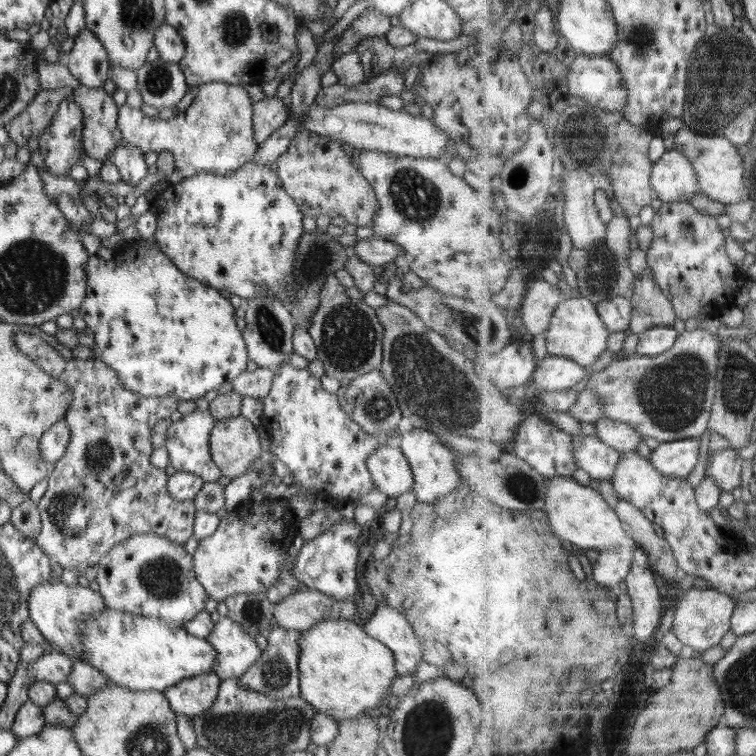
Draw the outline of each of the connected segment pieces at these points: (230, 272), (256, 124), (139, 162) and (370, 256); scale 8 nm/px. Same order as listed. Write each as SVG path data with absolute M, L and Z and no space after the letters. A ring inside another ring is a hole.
M250 161L229 175L206 171L193 174L161 192L154 198L153 206L157 227L151 242L157 244L186 276L247 299L257 296L262 288L272 292L292 278L292 264L303 234L304 218L270 165L262 166Z
M265 97L253 104L253 131L255 143L264 142L289 118L287 99Z
M124 140L109 154L109 160L118 168L121 180L127 185L135 185L148 174L148 165L141 150Z
M377 237L359 240L354 245L354 250L349 248L348 250L352 255L356 255L357 259L367 262L378 269L386 262L393 262L401 253L402 246L391 240Z

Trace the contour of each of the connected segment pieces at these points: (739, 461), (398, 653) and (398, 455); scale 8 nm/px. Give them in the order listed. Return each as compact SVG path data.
M729 448L713 453L707 476L716 478L725 491L738 490L744 484L744 462L746 458L738 449Z
M390 606L378 608L363 629L394 653L397 676L413 674L422 660L421 641L407 618Z
M395 444L380 445L366 461L375 486L393 501L414 484L412 470L402 449Z

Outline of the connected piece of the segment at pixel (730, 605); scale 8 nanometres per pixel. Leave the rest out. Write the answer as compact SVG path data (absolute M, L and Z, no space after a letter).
M692 587L686 594L682 595L676 606L674 630L682 640L696 650L696 653L710 650L726 638L728 632L733 632L733 618L737 612L736 599L719 588L700 590Z

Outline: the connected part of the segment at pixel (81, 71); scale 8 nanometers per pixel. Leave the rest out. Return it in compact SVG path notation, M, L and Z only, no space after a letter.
M80 31L69 53L68 69L81 85L98 88L108 80L108 54L92 31Z

